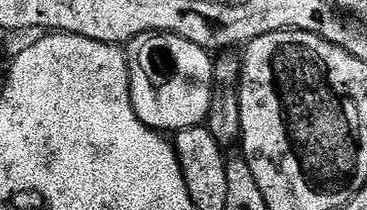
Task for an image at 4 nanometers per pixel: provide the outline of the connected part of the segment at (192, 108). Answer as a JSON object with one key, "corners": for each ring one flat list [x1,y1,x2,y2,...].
{"corners":[[146,32,145,34,137,34,126,45,127,65,131,71,131,101,133,102,133,110,137,114,137,118,141,118,141,122,145,122,145,126,155,129,160,134,174,134,185,130,186,128,200,127,206,121,208,114,211,113,211,104,215,100,215,60,212,53,208,49,197,46,193,42,189,42,185,38,181,38,172,32]]}

